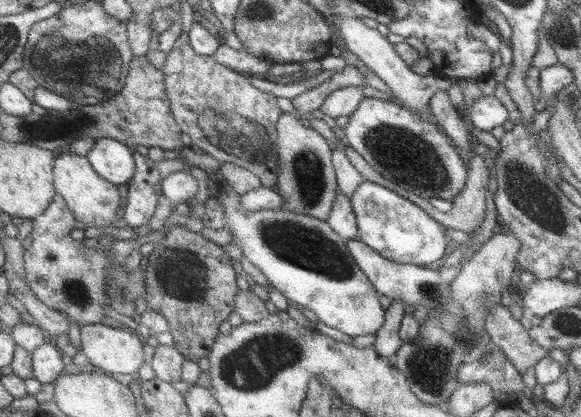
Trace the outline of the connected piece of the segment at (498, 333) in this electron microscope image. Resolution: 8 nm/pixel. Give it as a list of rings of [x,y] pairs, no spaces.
[[[495,304],[487,312],[484,329],[492,343],[513,363],[513,366],[524,373],[549,354],[531,337],[520,321],[513,319],[511,312],[503,304]]]

